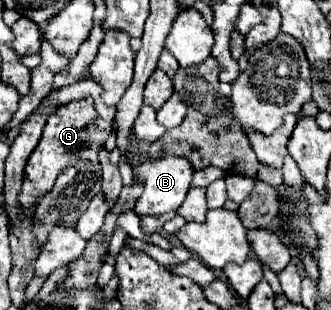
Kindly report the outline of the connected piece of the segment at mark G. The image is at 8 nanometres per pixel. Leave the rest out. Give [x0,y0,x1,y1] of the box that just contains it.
[19,97,113,211]

